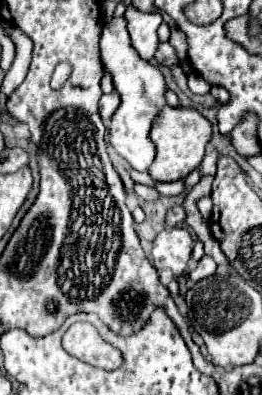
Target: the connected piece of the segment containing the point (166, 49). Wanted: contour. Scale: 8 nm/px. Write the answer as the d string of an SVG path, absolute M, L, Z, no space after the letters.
M160 43L160 47L158 47L154 59L156 59L160 65L166 65L166 67L172 67L172 65L178 63L176 49L174 49L170 43Z

